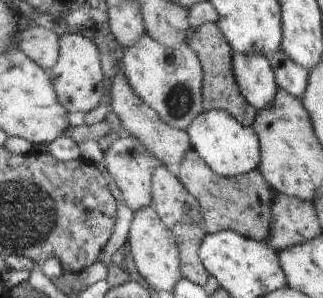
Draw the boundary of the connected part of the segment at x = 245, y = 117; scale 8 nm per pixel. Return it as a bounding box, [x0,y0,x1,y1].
[187,22,257,127]

